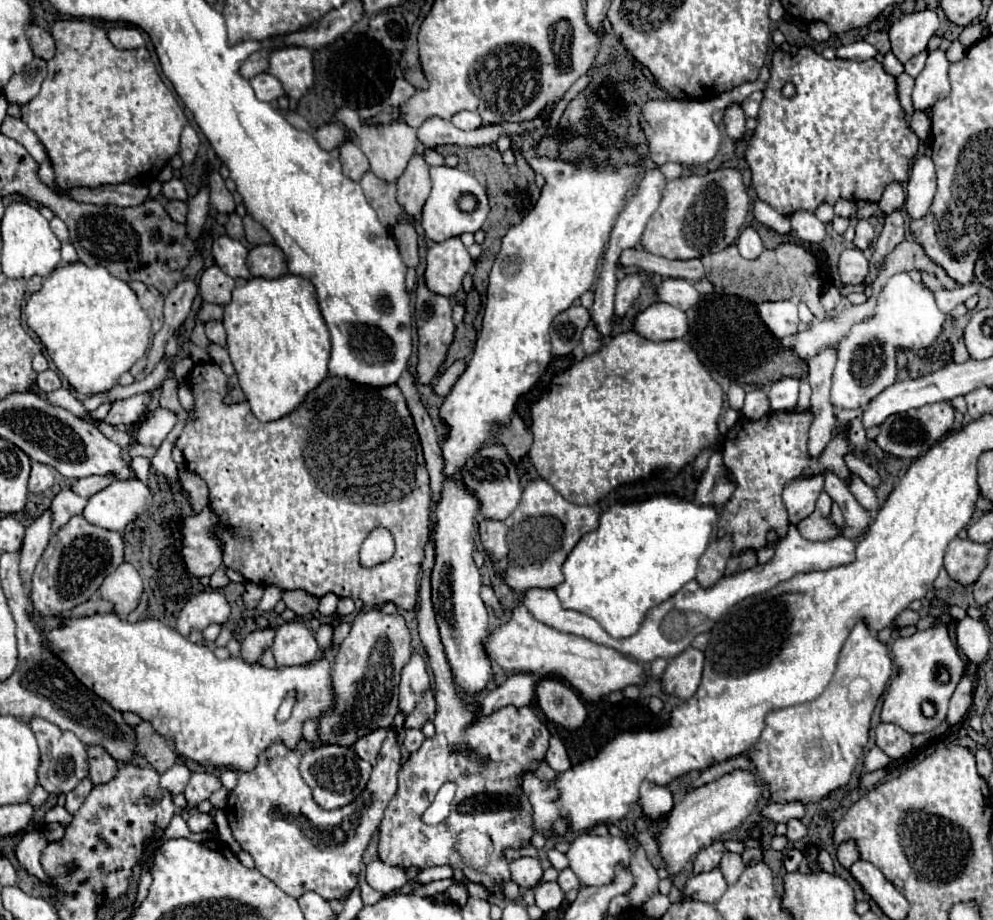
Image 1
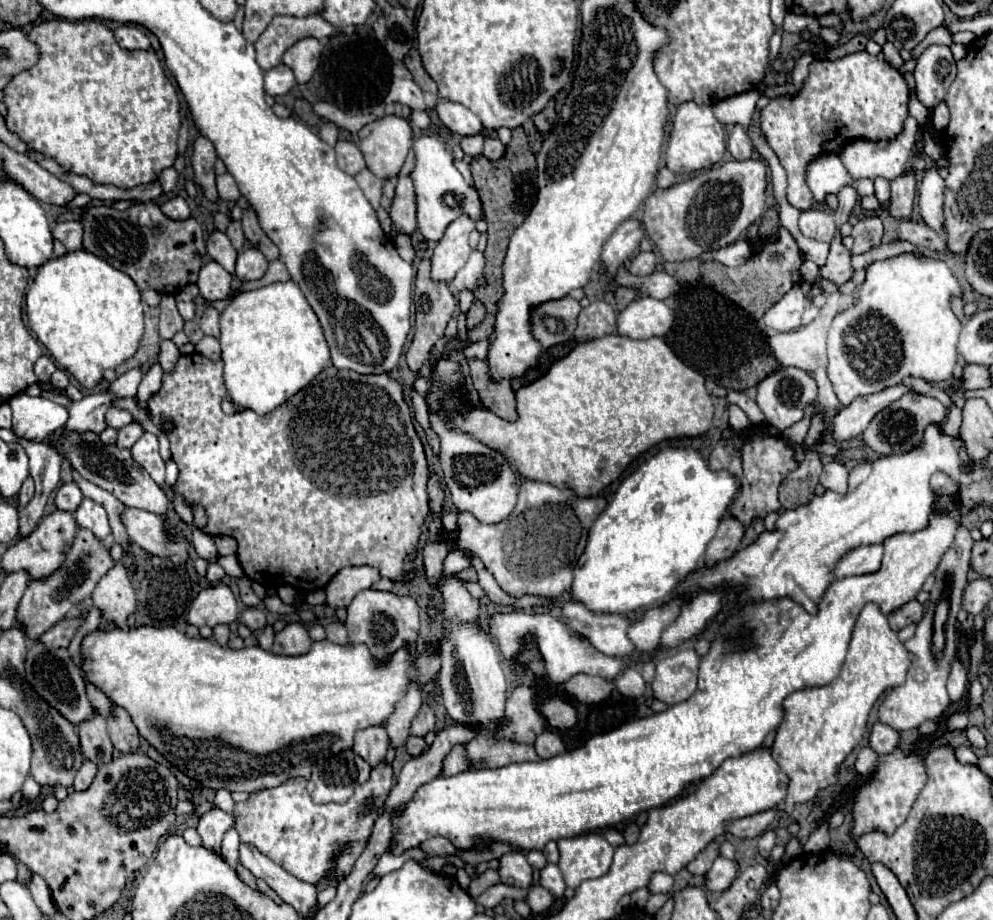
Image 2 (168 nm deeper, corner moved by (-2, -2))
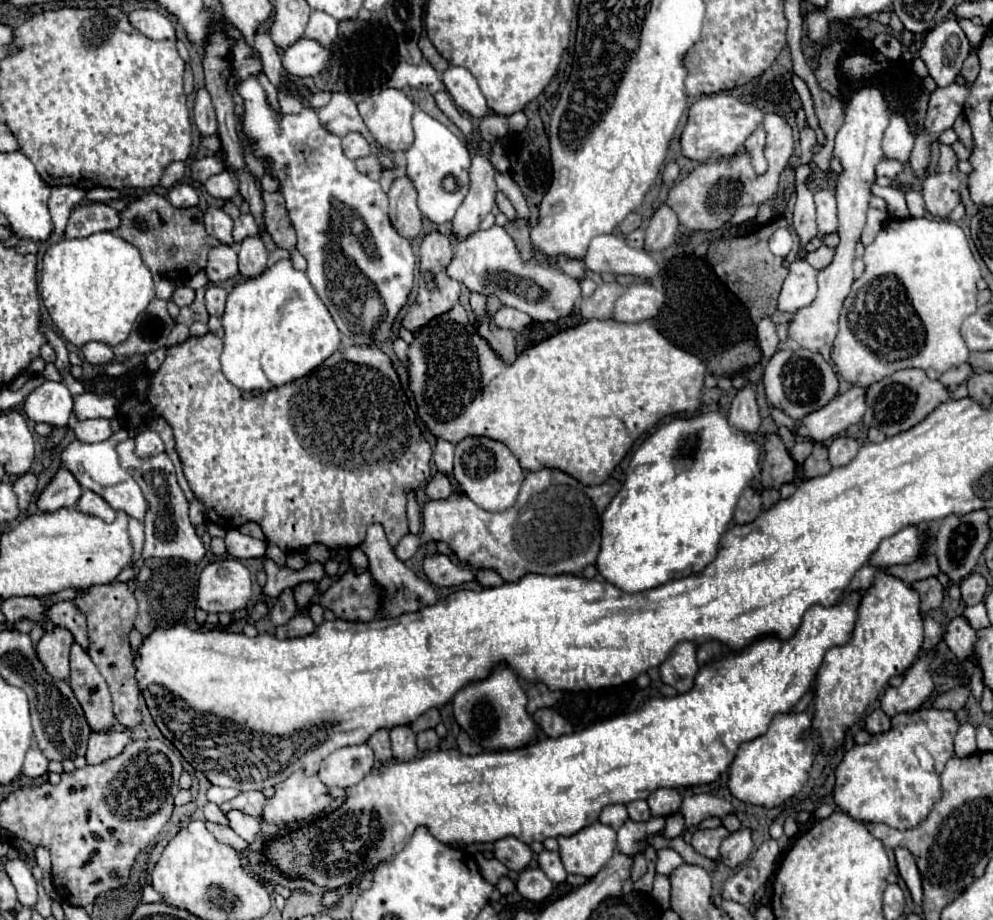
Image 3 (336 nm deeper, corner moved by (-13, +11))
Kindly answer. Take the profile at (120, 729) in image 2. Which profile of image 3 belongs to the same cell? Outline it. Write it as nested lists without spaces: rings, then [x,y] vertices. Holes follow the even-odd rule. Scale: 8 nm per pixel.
[[[113,583],[113,585],[91,587],[85,595],[75,597],[73,603],[87,617],[87,633],[89,633],[87,653],[109,685],[113,697],[113,713],[121,725],[133,729],[141,723],[139,687],[135,683],[133,653],[129,645],[129,631],[133,629],[133,621],[137,617],[137,601],[129,591],[127,583]]]

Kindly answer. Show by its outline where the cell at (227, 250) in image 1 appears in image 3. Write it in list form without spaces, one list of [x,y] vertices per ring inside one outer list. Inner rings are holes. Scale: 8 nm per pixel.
[[[207,207],[203,213],[203,223],[209,235],[217,237],[225,245],[233,245],[233,235],[231,235],[233,219],[227,213],[223,213],[223,209]]]

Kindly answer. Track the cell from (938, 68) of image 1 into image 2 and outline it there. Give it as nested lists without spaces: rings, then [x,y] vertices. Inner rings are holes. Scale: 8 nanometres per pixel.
[[[928,46],[914,68],[916,78],[916,96],[928,108],[936,108],[950,84],[956,78],[956,62],[948,46]]]

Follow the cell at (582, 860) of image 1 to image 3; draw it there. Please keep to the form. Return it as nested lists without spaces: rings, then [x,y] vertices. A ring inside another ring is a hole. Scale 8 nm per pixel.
[[[593,823],[571,837],[559,837],[559,855],[567,873],[595,877],[615,853],[617,837],[609,825]]]

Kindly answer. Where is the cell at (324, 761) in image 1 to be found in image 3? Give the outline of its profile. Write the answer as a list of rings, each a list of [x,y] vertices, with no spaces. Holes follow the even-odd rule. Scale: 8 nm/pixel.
[[[367,743],[355,747],[341,747],[323,759],[319,779],[327,787],[351,787],[359,783],[365,773],[369,773],[373,763],[373,751]]]

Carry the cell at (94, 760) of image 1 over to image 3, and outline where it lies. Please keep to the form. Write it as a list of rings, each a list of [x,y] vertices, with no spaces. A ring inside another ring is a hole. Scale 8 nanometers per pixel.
[[[73,641],[71,645],[71,675],[69,685],[79,699],[87,723],[93,731],[105,731],[113,727],[113,705],[111,693],[107,689],[105,679],[101,677],[99,669],[89,659],[87,651]]]

